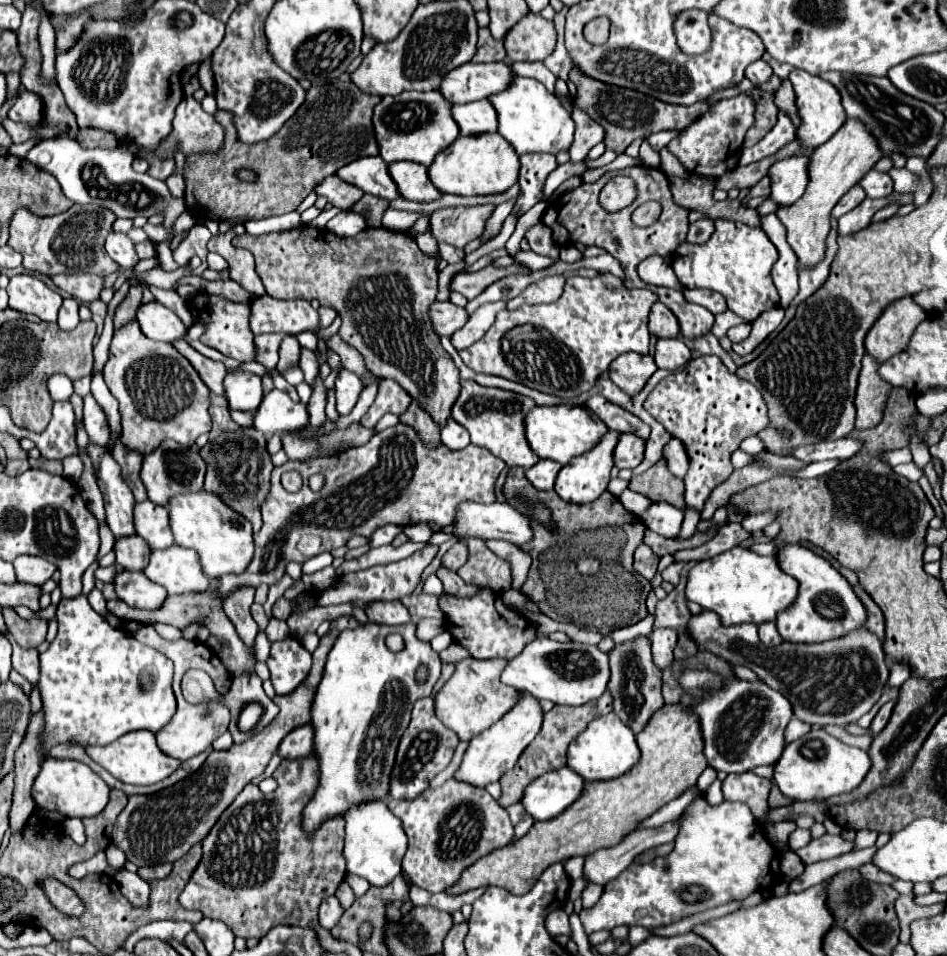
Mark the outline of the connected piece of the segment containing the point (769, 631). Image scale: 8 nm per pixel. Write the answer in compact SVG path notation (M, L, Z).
M765 622L759 626L759 638L765 646L779 646L783 640L781 636L777 634L777 626L775 622Z

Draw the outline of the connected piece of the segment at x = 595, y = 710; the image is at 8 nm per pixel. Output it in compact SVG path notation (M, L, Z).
M605 692L601 698L597 698L597 700L593 700L593 702L587 702L585 706L577 706L577 708L575 708L575 706L553 706L553 708L545 714L545 722L543 722L541 732L539 732L539 734L535 736L535 740L523 750L521 758L517 760L517 766L501 776L501 780L499 780L499 782L501 782L501 796L499 796L499 800L497 800L499 806L509 808L511 804L521 802L525 788L527 788L537 776L567 766L567 746L569 746L569 742L575 740L577 734L583 732L585 726L587 726L591 720L595 720L595 718L599 718L599 716L605 716L605 714L609 714L611 710L613 710L613 700L611 700L609 692Z

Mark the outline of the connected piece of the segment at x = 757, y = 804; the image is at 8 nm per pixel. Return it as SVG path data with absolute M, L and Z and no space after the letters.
M743 772L743 774L727 774L723 780L723 796L729 802L745 802L751 810L753 816L761 826L771 824L767 814L769 814L769 804L767 796L771 790L771 780L761 778L753 772Z

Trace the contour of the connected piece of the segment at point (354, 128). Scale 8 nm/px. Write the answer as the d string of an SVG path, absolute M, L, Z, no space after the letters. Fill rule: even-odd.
M335 82L325 86L311 86L305 102L297 114L285 122L285 126L269 140L257 144L245 144L237 138L233 114L217 110L215 118L225 128L225 146L219 154L189 156L185 166L185 204L197 220L231 220L231 228L225 234L209 240L210 252L221 254L227 260L231 278L255 296L265 294L261 278L255 272L253 254L234 247L234 226L239 218L267 218L295 210L325 178L335 174L341 166L363 158L377 156L379 146L373 136L373 108L381 102L377 96L363 94L353 82ZM237 168L257 170L255 184L243 184L233 176Z

